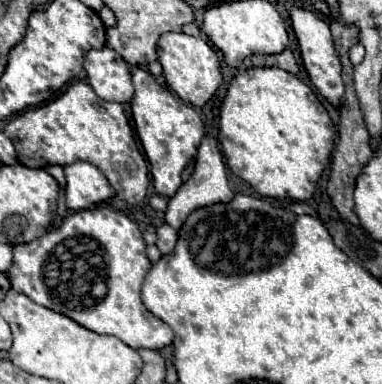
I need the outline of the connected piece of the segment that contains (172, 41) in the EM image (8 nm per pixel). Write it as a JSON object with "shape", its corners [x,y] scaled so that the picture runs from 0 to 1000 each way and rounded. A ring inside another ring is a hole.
{"shape":[[[437,86],[437,91],[421,91],[411,138],[416,138],[416,164],[427,174],[427,195],[437,206],[437,221],[484,268],[500,268],[505,279],[531,279],[563,247],[568,227],[584,211],[568,138],[526,96],[500,96],[500,91],[484,91],[484,86]]]}

